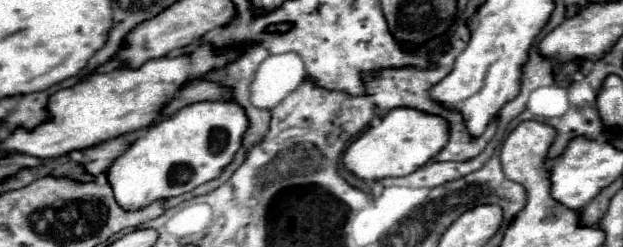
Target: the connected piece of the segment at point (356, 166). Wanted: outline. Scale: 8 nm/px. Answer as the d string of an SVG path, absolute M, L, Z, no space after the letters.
M396 107L378 125L370 125L358 139L352 141L344 153L344 167L366 181L408 175L428 163L428 159L436 157L444 143L448 143L448 135L450 123L446 117L412 111L412 107Z

